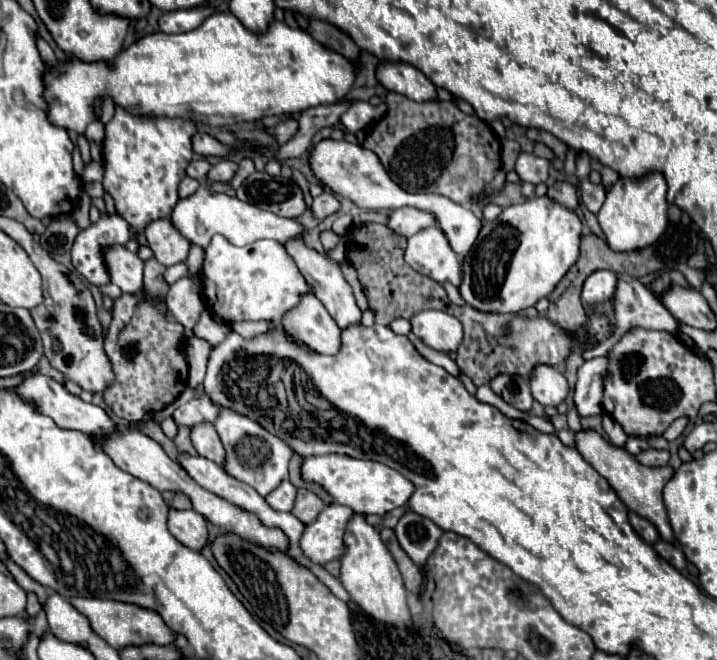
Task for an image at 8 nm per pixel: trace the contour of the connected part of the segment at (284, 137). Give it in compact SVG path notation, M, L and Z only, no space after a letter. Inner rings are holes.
M288 119L288 121L282 121L274 127L274 139L278 145L284 145L288 143L298 131L298 121L296 119Z

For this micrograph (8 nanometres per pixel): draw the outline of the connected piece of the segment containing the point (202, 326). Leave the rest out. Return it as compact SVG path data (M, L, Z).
M204 311L202 317L198 319L196 327L194 327L194 335L210 341L210 345L218 345L226 339L230 329L232 329L230 323L224 323L224 319L220 319L218 315L212 315L210 311Z

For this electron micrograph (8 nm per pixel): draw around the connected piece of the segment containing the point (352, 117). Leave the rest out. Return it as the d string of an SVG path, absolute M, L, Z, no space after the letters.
M354 101L350 109L340 117L340 123L350 133L358 133L372 123L382 119L387 111L387 104L382 102L378 106L372 106L368 101Z

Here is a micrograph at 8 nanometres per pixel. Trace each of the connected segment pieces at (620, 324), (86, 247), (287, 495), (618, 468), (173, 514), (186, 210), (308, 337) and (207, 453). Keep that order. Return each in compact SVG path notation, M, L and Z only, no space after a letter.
M618 279L618 285L616 285L614 297L612 297L612 309L614 309L614 333L612 333L600 347L596 347L594 351L582 353L584 359L604 355L606 351L612 349L612 345L614 345L626 331L630 331L630 329L634 329L634 327L644 327L644 329L658 329L658 331L678 333L678 321L676 321L676 319L672 317L672 313L656 299L656 295L652 293L652 289L646 287L644 283L640 283L638 279L630 279L630 281Z
M102 213L96 223L80 231L72 247L72 263L76 271L86 277L92 285L100 287L110 283L110 277L104 267L102 249L108 245L126 245L130 239L128 223L118 213Z
M284 481L280 483L278 489L274 489L266 501L272 509L276 511L292 511L294 507L294 499L296 499L296 487L290 483L290 481Z
M582 429L578 433L574 433L574 443L576 443L576 451L602 475L608 479L608 483L612 485L612 489L618 493L618 497L624 501L624 505L630 511L636 511L640 517L646 517L648 521L652 521L662 539L664 541L672 541L672 527L668 523L668 515L666 515L666 507L662 501L662 487L666 485L666 481L672 477L674 469L672 467L644 467L642 463L636 461L634 455L630 455L626 449L622 447L614 447L610 441L606 441L598 431L594 429Z
M168 509L168 529L186 547L200 551L208 543L206 521L194 509Z
M200 185L196 193L178 199L176 207L170 213L170 221L184 239L204 249L216 233L224 235L234 245L248 245L256 239L276 239L278 243L286 243L288 239L300 237L304 233L304 229L294 219L286 219L276 213L252 207L250 203L244 203L238 197L230 197L226 193L214 193L206 185Z
M304 293L300 303L282 315L280 325L290 337L318 353L334 355L340 349L340 327L312 293Z
M198 423L196 427L192 427L190 429L190 439L192 439L194 449L202 457L206 457L206 459L210 459L218 465L224 463L224 447L222 447L220 437L218 437L212 423Z

